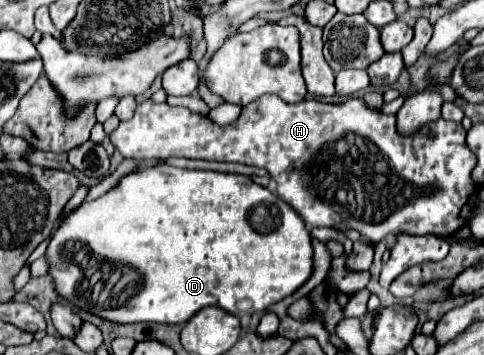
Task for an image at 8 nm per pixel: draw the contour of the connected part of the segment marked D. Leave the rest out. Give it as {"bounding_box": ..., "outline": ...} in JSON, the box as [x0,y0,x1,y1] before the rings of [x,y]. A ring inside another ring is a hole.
{"bounding_box":[45,163,313,325],"outline":[[[163,163],[163,165],[155,165],[155,167],[147,167],[147,169],[141,169],[141,171],[133,171],[133,173],[129,173],[129,175],[125,175],[125,177],[123,177],[123,179],[121,179],[121,181],[119,181],[119,183],[117,183],[117,185],[115,185],[115,187],[111,187],[111,189],[109,189],[109,191],[107,191],[107,193],[105,193],[105,195],[101,195],[101,197],[97,197],[97,199],[93,199],[93,201],[83,201],[83,203],[81,203],[81,205],[79,205],[79,207],[77,207],[77,209],[73,209],[73,211],[71,211],[71,213],[69,213],[69,215],[65,215],[65,217],[63,217],[63,219],[61,219],[61,225],[59,225],[59,227],[57,227],[57,229],[55,229],[55,233],[53,233],[53,237],[51,237],[51,241],[49,241],[49,245],[47,245],[47,251],[45,251],[45,259],[47,259],[47,265],[49,265],[49,275],[51,275],[51,279],[53,279],[53,289],[55,289],[55,293],[57,293],[57,295],[59,295],[59,297],[61,297],[61,299],[65,299],[65,301],[67,301],[67,303],[69,303],[69,305],[75,305],[75,307],[79,307],[79,309],[85,309],[85,311],[89,311],[89,313],[93,313],[93,315],[97,315],[97,317],[101,317],[101,319],[107,319],[107,321],[111,321],[111,323],[119,323],[119,325],[129,325],[129,323],[171,323],[171,325],[179,325],[179,323],[187,323],[187,321],[189,321],[189,319],[191,319],[191,317],[193,317],[193,315],[195,315],[195,313],[197,313],[197,311],[201,311],[201,309],[203,309],[203,307],[209,307],[209,305],[215,305],[215,307],[221,307],[221,309],[223,309],[223,311],[227,311],[227,313],[231,313],[231,315],[237,315],[237,317],[243,317],[243,315],[253,315],[253,313],[255,313],[255,311],[265,311],[265,309],[267,309],[267,307],[269,307],[269,305],[273,305],[273,303],[277,303],[277,301],[281,301],[281,299],[285,299],[285,297],[287,297],[287,295],[291,295],[291,293],[295,293],[295,291],[297,291],[297,287],[301,287],[301,285],[303,285],[303,283],[305,283],[305,281],[307,281],[307,279],[309,279],[309,275],[311,275],[311,269],[313,269],[313,247],[311,247],[311,235],[309,235],[309,231],[307,231],[307,229],[305,229],[305,223],[303,223],[303,221],[301,221],[301,217],[299,217],[299,215],[297,215],[297,213],[295,213],[295,211],[293,211],[293,207],[289,207],[289,205],[287,205],[287,203],[285,203],[285,201],[283,201],[283,199],[281,199],[281,197],[277,197],[277,195],[273,195],[273,193],[271,193],[271,191],[269,191],[269,189],[267,189],[267,187],[261,187],[261,185],[257,185],[257,183],[253,183],[253,181],[251,181],[251,177],[245,177],[245,175],[231,175],[231,173],[215,173],[215,171],[189,171],[189,169],[179,169],[179,167],[171,167],[171,165],[165,165],[165,163]],[[89,261],[91,261],[91,263],[95,263],[95,265],[97,265],[97,267],[95,267],[95,269],[91,269],[91,267],[89,267]],[[117,267],[119,267],[119,269],[125,269],[125,267],[133,267],[133,269],[135,269],[135,271],[137,271],[137,273],[139,273],[139,275],[141,275],[141,279],[117,279]]]}

